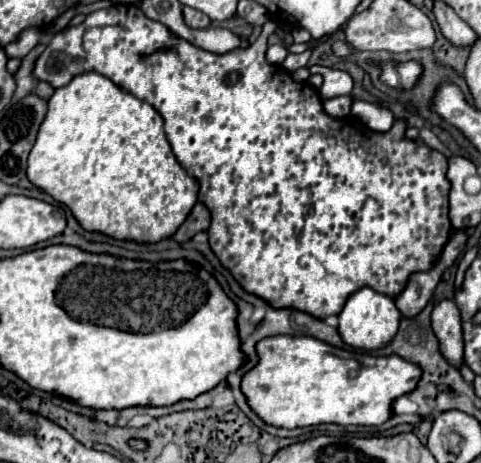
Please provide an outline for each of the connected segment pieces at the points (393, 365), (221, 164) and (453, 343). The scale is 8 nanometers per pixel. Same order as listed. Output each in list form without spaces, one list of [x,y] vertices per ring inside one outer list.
[[[272,336],[272,338],[264,338],[258,342],[258,356],[260,356],[260,362],[256,368],[252,368],[244,378],[242,378],[242,392],[246,394],[248,398],[248,404],[250,408],[266,422],[266,424],[272,424],[272,426],[280,426],[280,428],[304,428],[304,426],[316,426],[316,424],[326,424],[326,422],[334,422],[334,424],[342,424],[342,426],[348,426],[348,424],[354,424],[354,426],[380,426],[384,422],[390,420],[392,416],[392,402],[404,394],[410,394],[416,386],[418,386],[418,380],[422,376],[422,368],[418,368],[418,364],[412,364],[408,360],[402,360],[400,356],[370,356],[370,354],[360,354],[360,352],[350,352],[348,358],[342,358],[340,352],[322,342],[322,340],[314,340],[312,336]]]
[[[120,4],[120,8],[96,10],[96,12],[88,14],[86,22],[82,22],[80,26],[58,32],[54,36],[54,40],[46,46],[42,56],[36,60],[34,76],[38,80],[50,82],[54,88],[60,88],[60,86],[66,86],[76,74],[98,72],[98,74],[110,78],[120,88],[132,92],[136,98],[146,100],[160,112],[160,116],[166,122],[168,142],[170,142],[178,162],[182,164],[182,168],[186,168],[186,172],[190,176],[194,176],[198,180],[198,184],[200,184],[198,200],[202,204],[206,204],[208,210],[212,212],[212,224],[208,230],[210,246],[212,246],[214,254],[220,258],[220,262],[234,274],[234,278],[242,284],[242,288],[246,292],[264,298],[274,308],[296,308],[296,310],[308,312],[316,318],[326,318],[326,316],[338,314],[342,310],[342,306],[346,304],[348,296],[364,286],[370,286],[370,288],[394,298],[406,286],[406,280],[412,272],[424,272],[424,270],[432,268],[436,256],[442,252],[442,246],[448,240],[448,232],[452,226],[448,220],[450,182],[446,178],[446,170],[448,170],[446,156],[424,146],[422,142],[404,140],[404,130],[406,130],[404,120],[394,122],[390,132],[380,134],[380,132],[366,128],[360,120],[356,120],[352,116],[342,118],[342,120],[328,116],[322,108],[322,98],[316,94],[316,90],[310,84],[298,84],[292,80],[290,72],[282,70],[282,66],[278,66],[280,68],[278,70],[276,66],[266,62],[266,56],[264,56],[266,48],[268,48],[266,34],[262,34],[248,48],[238,48],[228,54],[212,54],[212,52],[200,50],[200,48],[192,46],[190,42],[174,36],[170,32],[170,28],[166,28],[164,24],[146,18],[144,12],[140,10],[140,6]]]
[[[442,300],[432,310],[432,328],[440,340],[440,350],[456,368],[464,362],[464,340],[460,310],[454,300]]]

